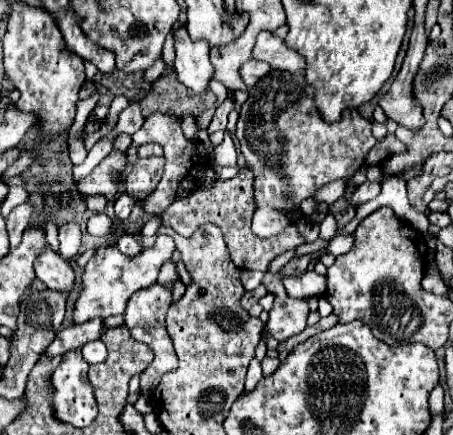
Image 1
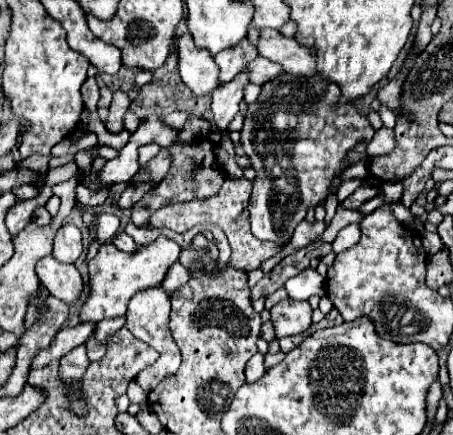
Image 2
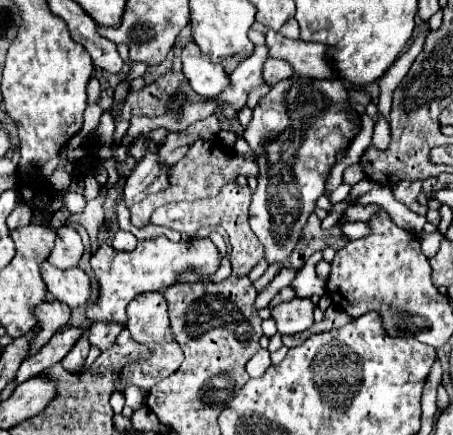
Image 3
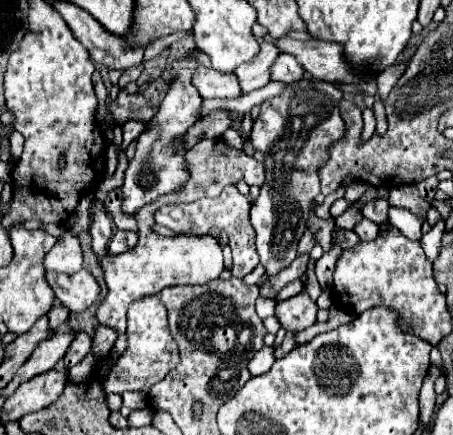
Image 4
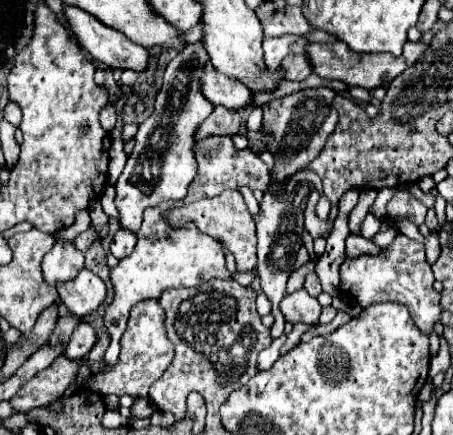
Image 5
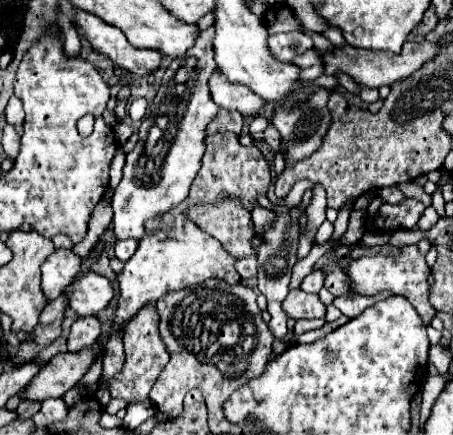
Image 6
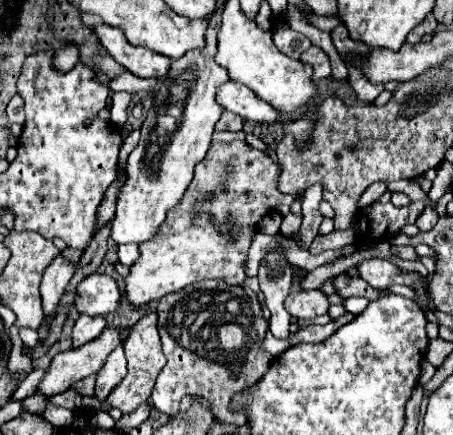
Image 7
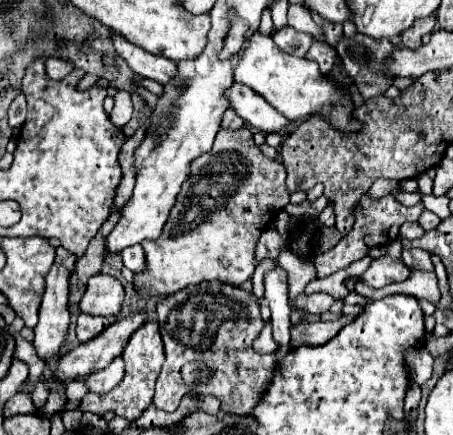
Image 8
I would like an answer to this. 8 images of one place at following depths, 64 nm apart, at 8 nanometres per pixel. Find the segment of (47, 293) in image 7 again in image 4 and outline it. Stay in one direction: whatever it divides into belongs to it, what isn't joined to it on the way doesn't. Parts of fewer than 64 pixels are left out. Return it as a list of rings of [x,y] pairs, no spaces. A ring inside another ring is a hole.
[[[64,230],[56,246],[46,254],[44,268],[64,274],[78,272],[82,268],[82,246],[78,242],[78,236],[70,230]]]

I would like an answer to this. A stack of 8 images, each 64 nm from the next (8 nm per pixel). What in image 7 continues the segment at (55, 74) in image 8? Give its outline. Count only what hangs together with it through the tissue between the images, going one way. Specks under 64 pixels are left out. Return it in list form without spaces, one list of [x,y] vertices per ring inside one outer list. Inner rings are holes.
[[[64,46],[60,52],[56,52],[54,56],[54,66],[60,70],[60,72],[68,72],[76,66],[78,62],[78,48],[76,46]]]

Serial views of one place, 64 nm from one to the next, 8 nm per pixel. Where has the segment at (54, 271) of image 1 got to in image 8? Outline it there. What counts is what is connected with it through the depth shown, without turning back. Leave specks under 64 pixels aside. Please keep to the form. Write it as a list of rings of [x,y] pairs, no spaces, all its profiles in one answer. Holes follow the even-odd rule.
[[[96,274],[88,280],[84,296],[78,306],[84,314],[112,318],[120,314],[122,300],[124,300],[122,284],[114,276]]]

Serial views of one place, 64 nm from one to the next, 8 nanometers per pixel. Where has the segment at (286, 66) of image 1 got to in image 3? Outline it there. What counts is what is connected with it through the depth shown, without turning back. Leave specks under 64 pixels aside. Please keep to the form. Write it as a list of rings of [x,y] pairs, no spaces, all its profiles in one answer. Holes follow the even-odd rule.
[[[266,32],[266,48],[270,58],[288,60],[294,72],[306,78],[334,78],[332,64],[326,58],[326,46],[316,42],[302,42],[284,38],[278,32]]]

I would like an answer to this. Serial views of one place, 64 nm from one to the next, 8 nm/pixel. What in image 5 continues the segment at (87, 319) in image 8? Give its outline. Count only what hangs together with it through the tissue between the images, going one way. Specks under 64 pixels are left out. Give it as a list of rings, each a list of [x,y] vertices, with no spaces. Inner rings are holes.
[[[78,324],[78,328],[72,332],[72,336],[68,340],[68,346],[66,346],[64,354],[70,360],[80,360],[90,352],[94,342],[96,342],[94,328],[90,324]]]

